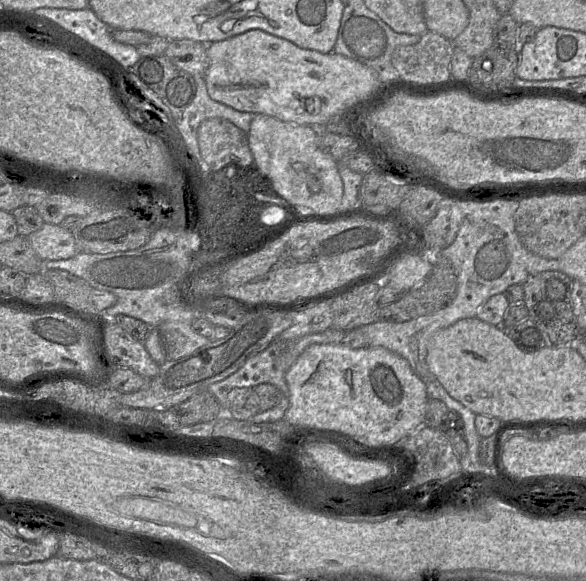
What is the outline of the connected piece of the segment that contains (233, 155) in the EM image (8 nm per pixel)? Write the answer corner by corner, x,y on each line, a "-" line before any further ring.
209,118
198,128
200,153
210,170
219,171
229,164
249,167
254,164
247,134
224,118

